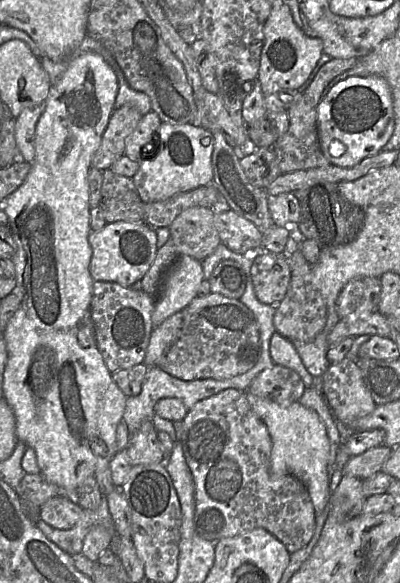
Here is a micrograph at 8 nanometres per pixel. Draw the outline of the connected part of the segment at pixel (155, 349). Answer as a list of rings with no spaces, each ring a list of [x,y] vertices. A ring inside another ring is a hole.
[[[179,311],[152,329],[143,361],[147,367],[159,365],[161,358],[175,341],[182,320],[183,312]]]

